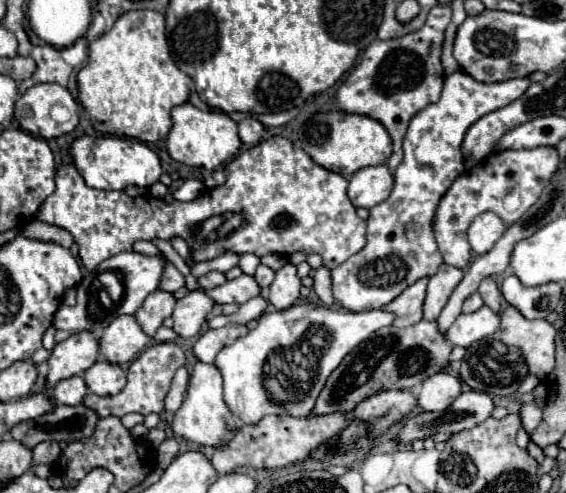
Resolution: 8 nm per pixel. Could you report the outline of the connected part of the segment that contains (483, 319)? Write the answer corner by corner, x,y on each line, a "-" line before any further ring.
482,306
472,314
460,314
458,320
446,332
446,338
454,346
468,348
472,342
492,336
498,330
498,326
500,326
500,316
492,312
488,306

